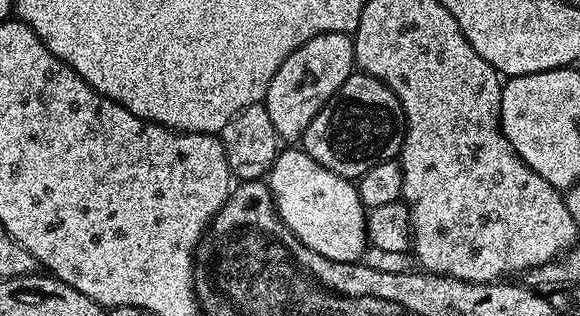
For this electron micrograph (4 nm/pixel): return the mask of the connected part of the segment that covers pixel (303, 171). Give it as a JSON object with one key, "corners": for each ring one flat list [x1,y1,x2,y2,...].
{"corners":[[288,146,276,157,266,177,266,183,272,192,282,222,302,243,310,246,310,250,322,254,322,258,347,264,357,263,363,257,364,249,369,246,368,218,356,184,349,177,334,174,334,170,326,170,326,166,314,162,314,158,310,158,308,152,296,146]]}

